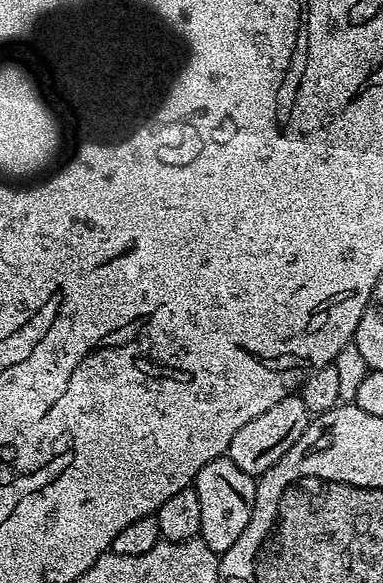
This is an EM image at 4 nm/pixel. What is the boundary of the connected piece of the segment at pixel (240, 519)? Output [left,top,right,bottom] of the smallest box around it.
[192,457,258,553]

